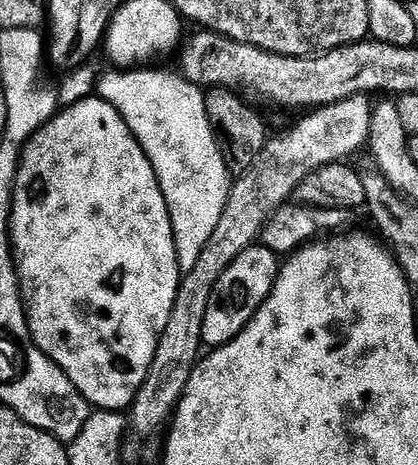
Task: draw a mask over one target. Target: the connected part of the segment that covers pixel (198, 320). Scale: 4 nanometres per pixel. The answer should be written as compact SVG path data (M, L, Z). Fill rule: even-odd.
M355 94L341 102L310 110L304 114L307 116L301 118L281 137L270 136L251 169L230 184L223 214L219 217L207 245L203 247L199 261L182 276L171 315L160 335L159 345L152 359L151 369L129 408L129 427L132 432L145 431L153 435L168 424L198 362L199 349L202 350L203 347L203 317L206 316L207 301L210 300L219 277L239 253L245 252L258 240L270 215L284 206L292 193L294 196L300 183L315 169L327 164L346 162L351 158L349 156L368 144L374 109L370 99L372 98L368 94Z

